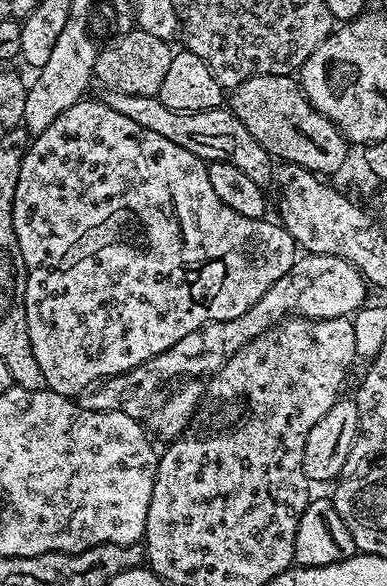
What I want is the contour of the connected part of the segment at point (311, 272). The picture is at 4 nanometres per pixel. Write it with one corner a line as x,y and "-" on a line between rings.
301,254
293,267
283,277
278,277
278,281
274,281
274,285
270,285
270,289
266,289
266,293
262,293
262,297
258,297
258,301
254,301
242,317
207,323
194,329
194,333
186,333
186,337
182,337
182,341
174,341
166,353
158,353
158,357
150,357
150,361
142,361
142,365
126,373
111,375
108,379
101,379
96,386
89,387
79,396
79,405
91,411
121,411
126,413
126,417
143,420
164,402
166,391
163,387
171,388
177,381
200,377
196,375
211,376
230,357
234,357
242,345
254,341
254,337
266,333
286,317
333,319
351,316
365,306
367,299
364,298
368,291
370,287
364,274
354,265
342,261
342,257

